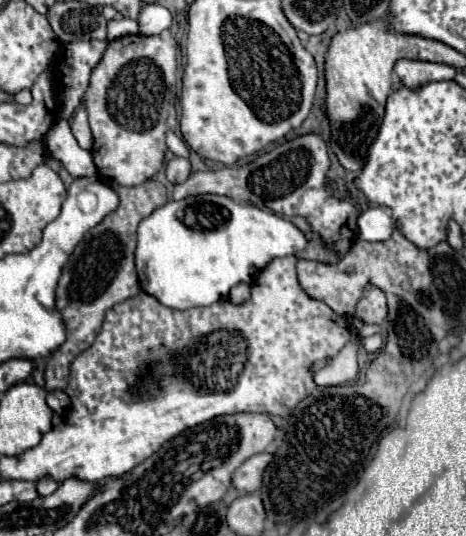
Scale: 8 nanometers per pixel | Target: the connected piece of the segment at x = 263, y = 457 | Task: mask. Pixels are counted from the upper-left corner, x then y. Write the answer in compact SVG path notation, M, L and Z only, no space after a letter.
M257 453L249 457L235 473L233 473L233 485L239 491L253 493L261 489L261 475L265 473L265 467L273 461L273 453Z

